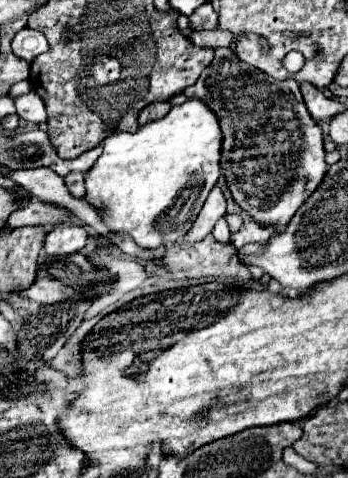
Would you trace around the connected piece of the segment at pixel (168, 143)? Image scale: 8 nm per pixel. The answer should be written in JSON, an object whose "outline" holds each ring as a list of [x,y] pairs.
{"outline":[[[187,99],[183,105],[175,105],[171,107],[171,111],[161,117],[161,119],[155,119],[143,127],[139,127],[137,133],[113,133],[109,135],[105,141],[103,141],[103,153],[101,157],[95,161],[95,165],[83,175],[85,177],[85,201],[95,207],[95,201],[99,205],[99,215],[101,219],[105,221],[105,225],[113,231],[115,237],[131,237],[141,249],[155,249],[155,247],[161,247],[161,245],[173,245],[173,243],[179,243],[185,233],[191,229],[193,221],[197,219],[209,191],[215,187],[221,171],[219,171],[219,159],[221,159],[221,127],[217,123],[217,117],[209,111],[209,107],[205,103],[201,103],[199,99]]]}

